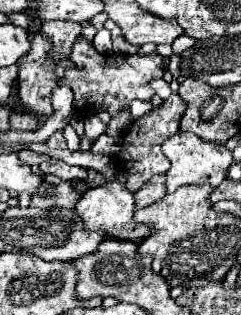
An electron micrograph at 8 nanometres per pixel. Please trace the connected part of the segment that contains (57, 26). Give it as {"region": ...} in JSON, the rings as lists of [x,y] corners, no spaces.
{"region":[[[47,21],[41,25],[41,35],[51,41],[49,57],[57,63],[71,55],[73,41],[81,33],[81,25],[73,21]]]}

